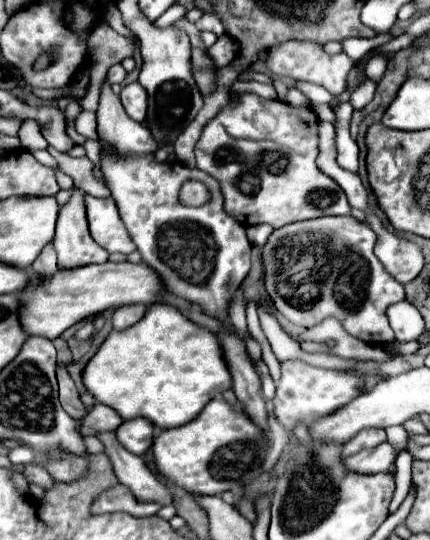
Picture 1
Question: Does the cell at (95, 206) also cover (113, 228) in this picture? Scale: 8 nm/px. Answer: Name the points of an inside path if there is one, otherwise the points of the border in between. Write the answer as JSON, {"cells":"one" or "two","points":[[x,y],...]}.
{"cells":"one","points":[[106,218]]}

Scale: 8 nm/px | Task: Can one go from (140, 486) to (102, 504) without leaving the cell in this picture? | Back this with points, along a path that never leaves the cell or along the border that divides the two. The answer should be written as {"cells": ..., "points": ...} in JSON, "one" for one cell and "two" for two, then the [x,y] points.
{"cells":"two","points":[[119,484],[125,485],[125,488],[128,488],[132,492],[132,495],[136,497],[138,501],[146,503],[150,502],[161,506]]}

